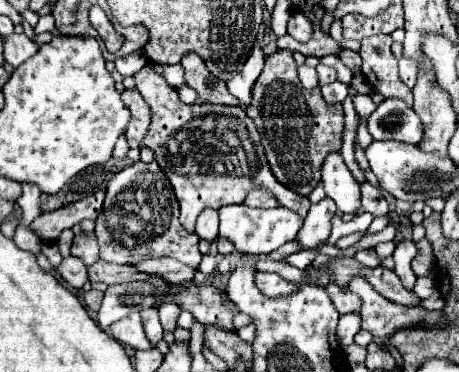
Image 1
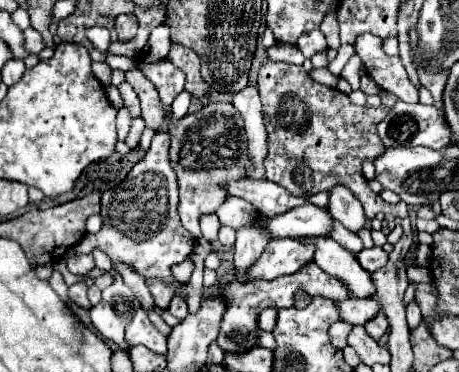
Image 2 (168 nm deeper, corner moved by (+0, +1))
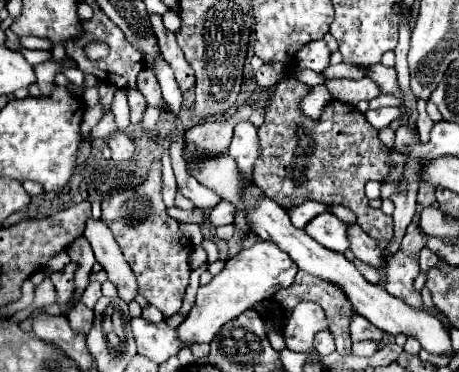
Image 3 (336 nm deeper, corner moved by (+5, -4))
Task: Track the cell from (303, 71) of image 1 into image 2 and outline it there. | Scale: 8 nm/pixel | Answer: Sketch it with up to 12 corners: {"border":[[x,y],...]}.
{"border":[[328,68],[312,70],[316,82],[336,88],[338,76]]}

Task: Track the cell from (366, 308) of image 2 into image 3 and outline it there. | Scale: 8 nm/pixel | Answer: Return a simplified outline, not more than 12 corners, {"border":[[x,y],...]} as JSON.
{"border":[[359,313],[351,315],[351,339],[381,339],[385,333]]}

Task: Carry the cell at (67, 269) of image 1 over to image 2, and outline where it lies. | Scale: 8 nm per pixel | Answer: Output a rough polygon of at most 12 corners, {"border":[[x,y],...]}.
{"border":[[80,280],[68,288],[76,306],[90,310],[86,282]]}

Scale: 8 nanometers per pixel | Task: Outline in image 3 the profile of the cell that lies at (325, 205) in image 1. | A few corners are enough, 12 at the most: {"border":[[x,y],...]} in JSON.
{"border":[[269,241],[225,261],[177,327],[211,343],[231,319],[289,287],[295,261]]}

